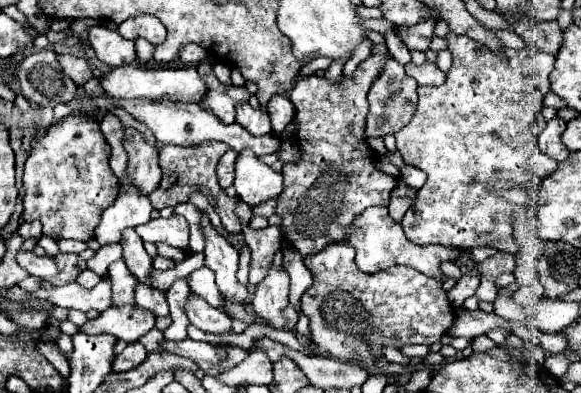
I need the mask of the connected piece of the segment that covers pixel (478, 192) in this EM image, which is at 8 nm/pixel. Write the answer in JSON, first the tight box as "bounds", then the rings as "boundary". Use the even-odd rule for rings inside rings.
{"bounds":[396,33,558,255],"boundary":[[[448,33],[446,37],[448,41],[448,51],[452,53],[452,67],[446,75],[446,81],[440,85],[440,87],[418,87],[418,109],[412,117],[412,121],[396,133],[396,147],[404,159],[404,163],[408,165],[414,165],[418,169],[422,169],[428,179],[424,183],[424,187],[418,191],[418,197],[412,205],[412,209],[406,211],[404,219],[402,219],[402,229],[406,233],[406,237],[412,241],[412,243],[418,243],[418,245],[430,245],[430,243],[440,243],[440,245],[452,245],[452,247],[460,247],[460,249],[472,249],[472,247],[494,247],[498,251],[504,251],[504,253],[519,253],[520,249],[530,248],[537,249],[537,252],[540,255],[544,253],[544,242],[537,236],[538,227],[533,229],[534,235],[533,238],[530,238],[531,228],[527,228],[528,217],[531,215],[536,215],[535,210],[527,211],[526,208],[522,211],[521,214],[515,214],[514,212],[514,203],[502,199],[496,195],[498,187],[494,187],[496,181],[500,179],[508,179],[508,181],[514,181],[516,185],[526,185],[528,181],[534,181],[534,179],[544,179],[546,175],[554,173],[554,169],[558,167],[558,161],[542,155],[542,151],[538,149],[538,133],[546,127],[546,119],[542,117],[542,107],[544,107],[544,95],[550,91],[550,83],[548,83],[548,75],[552,71],[552,65],[554,65],[554,55],[550,53],[544,53],[542,49],[538,49],[536,45],[528,43],[526,47],[522,49],[500,49],[500,51],[490,51],[488,47],[468,39],[466,35],[456,35],[456,33]],[[515,237],[522,237],[522,248],[519,245],[516,245]]]}

